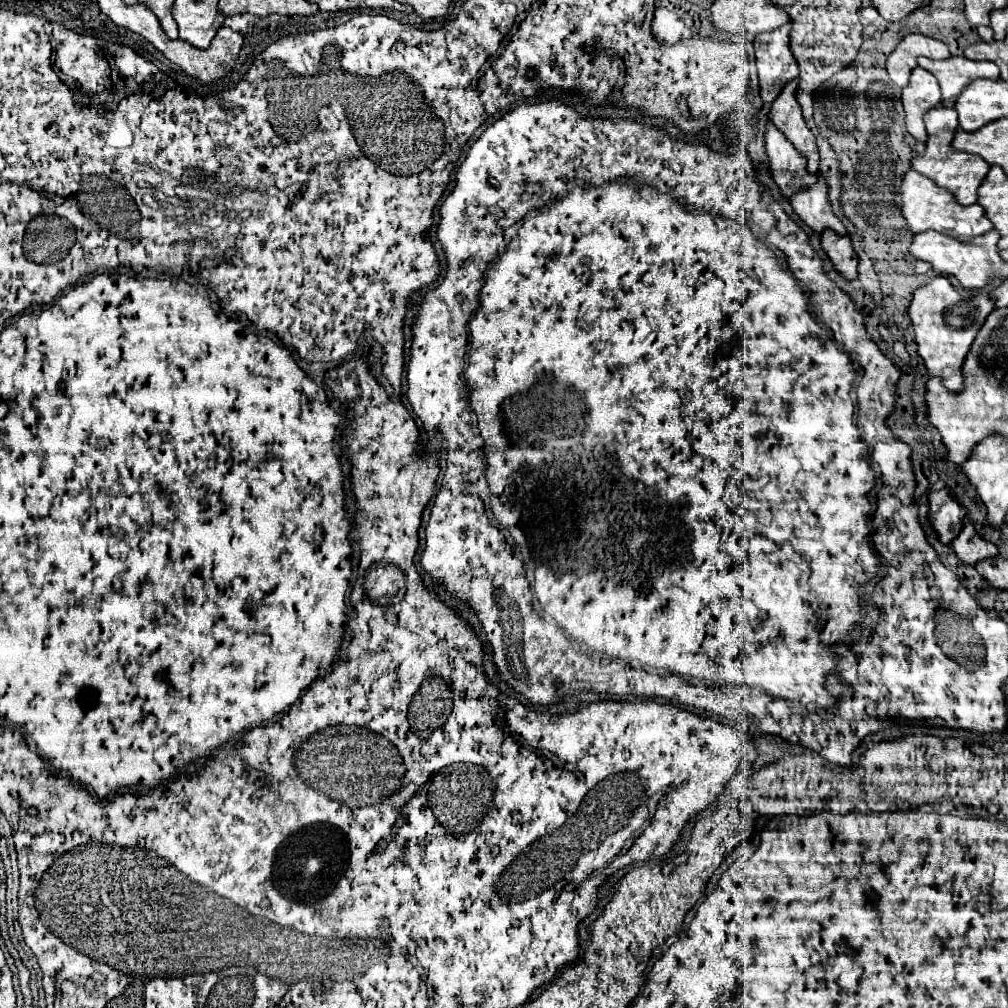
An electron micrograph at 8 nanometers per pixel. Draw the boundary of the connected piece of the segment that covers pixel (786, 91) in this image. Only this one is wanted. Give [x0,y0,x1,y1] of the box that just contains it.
[768,77,818,173]

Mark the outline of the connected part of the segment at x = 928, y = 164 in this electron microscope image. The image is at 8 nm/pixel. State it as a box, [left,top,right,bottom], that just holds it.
[912,107,990,205]

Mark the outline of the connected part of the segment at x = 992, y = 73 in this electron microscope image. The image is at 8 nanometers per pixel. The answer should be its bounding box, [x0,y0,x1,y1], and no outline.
[918,57,1000,103]

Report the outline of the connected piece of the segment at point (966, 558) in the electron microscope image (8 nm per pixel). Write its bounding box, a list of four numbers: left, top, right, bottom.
[952,519,998,565]

